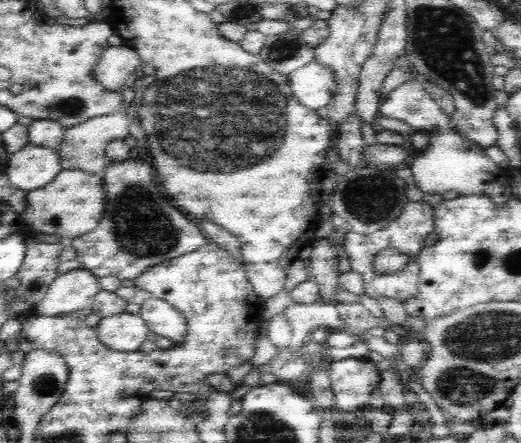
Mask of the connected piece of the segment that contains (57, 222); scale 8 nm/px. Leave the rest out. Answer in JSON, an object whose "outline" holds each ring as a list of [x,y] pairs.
{"outline":[[[66,170],[47,186],[27,194],[28,210],[21,222],[36,232],[62,238],[78,238],[96,230],[106,210],[105,178],[103,174],[88,174],[84,170]]]}

